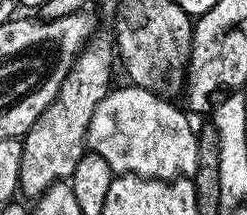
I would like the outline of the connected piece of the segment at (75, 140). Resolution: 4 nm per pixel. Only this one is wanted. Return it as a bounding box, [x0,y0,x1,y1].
[19,38,113,197]

